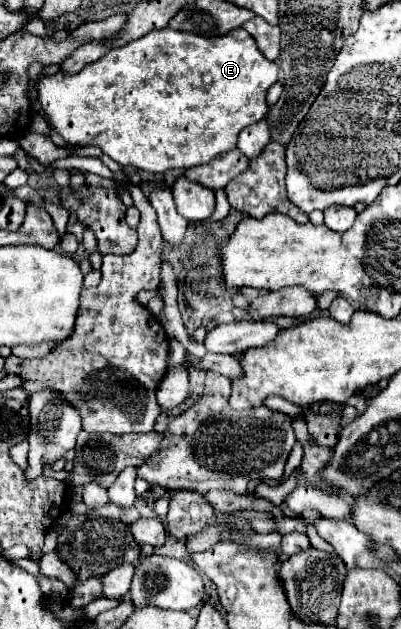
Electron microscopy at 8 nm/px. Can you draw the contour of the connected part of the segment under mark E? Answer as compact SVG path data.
M162 28L148 32L132 44L110 50L74 76L58 72L40 78L38 96L50 124L68 144L100 146L118 164L132 164L140 170L164 174L172 168L206 164L218 154L234 150L238 134L246 126L266 118L266 92L276 80L276 62L268 62L244 28L236 28L218 38Z

